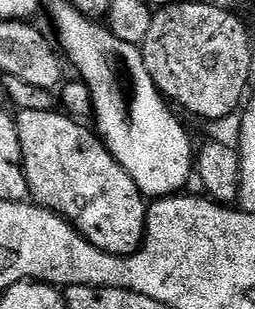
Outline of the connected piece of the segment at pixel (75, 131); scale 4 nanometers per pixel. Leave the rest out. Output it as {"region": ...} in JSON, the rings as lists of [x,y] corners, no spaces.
{"region":[[[57,110],[18,111],[16,122],[22,146],[22,164],[30,186],[30,199],[40,207],[65,215],[85,239],[92,241],[92,245],[96,245],[98,249],[104,249],[104,253],[130,255],[138,250],[146,236],[148,199],[134,184],[132,177],[124,173],[101,138],[91,128],[90,132],[79,120]]]}

